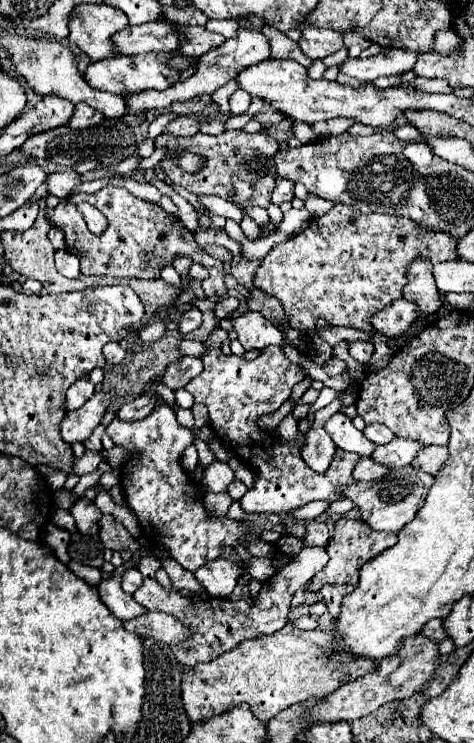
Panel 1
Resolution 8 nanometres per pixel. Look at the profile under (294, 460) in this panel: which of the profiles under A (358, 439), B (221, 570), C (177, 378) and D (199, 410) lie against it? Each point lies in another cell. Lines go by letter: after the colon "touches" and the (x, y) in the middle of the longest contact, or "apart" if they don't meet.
A: touches (349, 451)
B: apart
C: touches (198, 374)
D: touches (207, 410)

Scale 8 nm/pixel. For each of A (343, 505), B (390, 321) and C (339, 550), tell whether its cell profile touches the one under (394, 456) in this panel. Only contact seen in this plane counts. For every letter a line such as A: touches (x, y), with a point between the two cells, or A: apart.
A: apart
B: apart
C: apart

